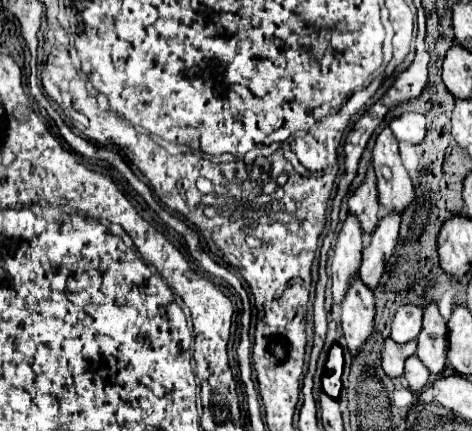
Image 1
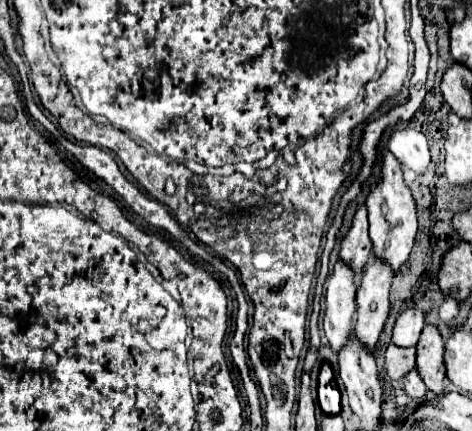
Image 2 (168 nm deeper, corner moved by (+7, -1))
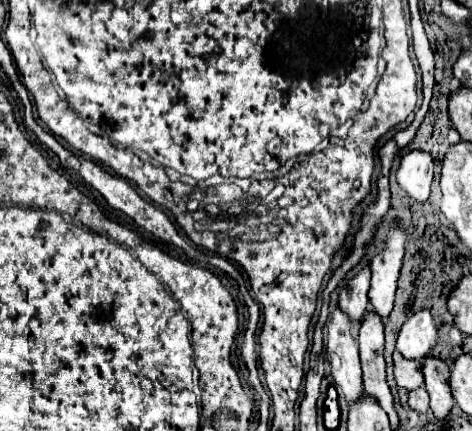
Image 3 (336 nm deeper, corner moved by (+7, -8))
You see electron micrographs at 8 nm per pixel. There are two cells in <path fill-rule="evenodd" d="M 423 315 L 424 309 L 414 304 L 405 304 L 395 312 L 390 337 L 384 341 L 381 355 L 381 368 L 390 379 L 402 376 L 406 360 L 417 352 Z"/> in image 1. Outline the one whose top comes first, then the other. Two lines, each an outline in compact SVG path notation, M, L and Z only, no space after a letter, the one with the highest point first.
M405 304L396 312L392 321L390 337L395 342L405 344L417 341L422 330L424 309L414 304Z
M387 338L381 355L381 368L383 373L391 378L400 377L405 371L405 362L410 356L417 352L417 341L400 344Z

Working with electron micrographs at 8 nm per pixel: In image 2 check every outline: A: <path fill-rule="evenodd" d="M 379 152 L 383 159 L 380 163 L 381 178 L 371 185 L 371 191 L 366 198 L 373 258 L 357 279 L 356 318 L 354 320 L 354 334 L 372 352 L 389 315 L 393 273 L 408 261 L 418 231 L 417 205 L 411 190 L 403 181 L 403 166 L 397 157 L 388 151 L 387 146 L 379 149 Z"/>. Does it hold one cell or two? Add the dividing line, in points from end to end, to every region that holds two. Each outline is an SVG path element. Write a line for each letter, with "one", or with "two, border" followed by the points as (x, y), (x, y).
A: two, border (373, 256), (375, 255), (383, 259), (393, 272)

